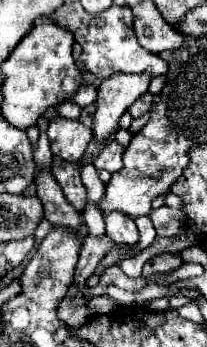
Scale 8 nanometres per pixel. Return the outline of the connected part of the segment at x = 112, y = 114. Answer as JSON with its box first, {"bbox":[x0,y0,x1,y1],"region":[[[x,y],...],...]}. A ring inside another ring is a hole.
{"bbox":[94,76,150,144],"region":[[[110,76],[98,88],[98,110],[94,114],[94,138],[104,144],[116,130],[120,116],[130,108],[132,100],[148,92],[150,76]]]}

